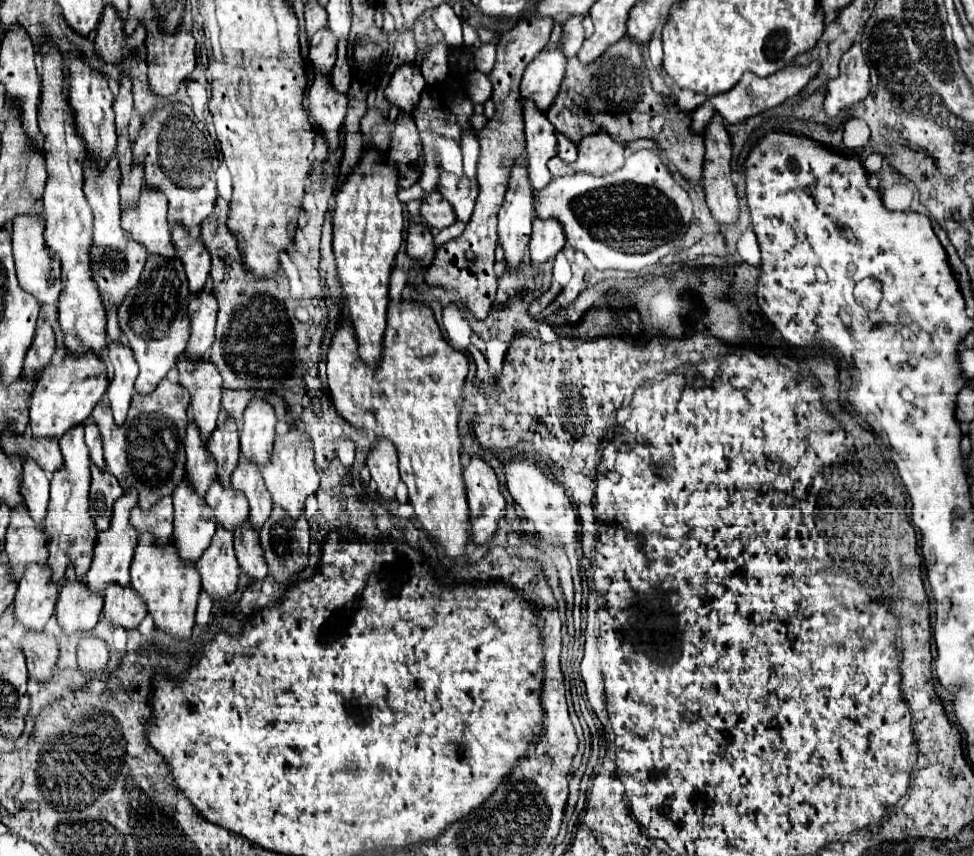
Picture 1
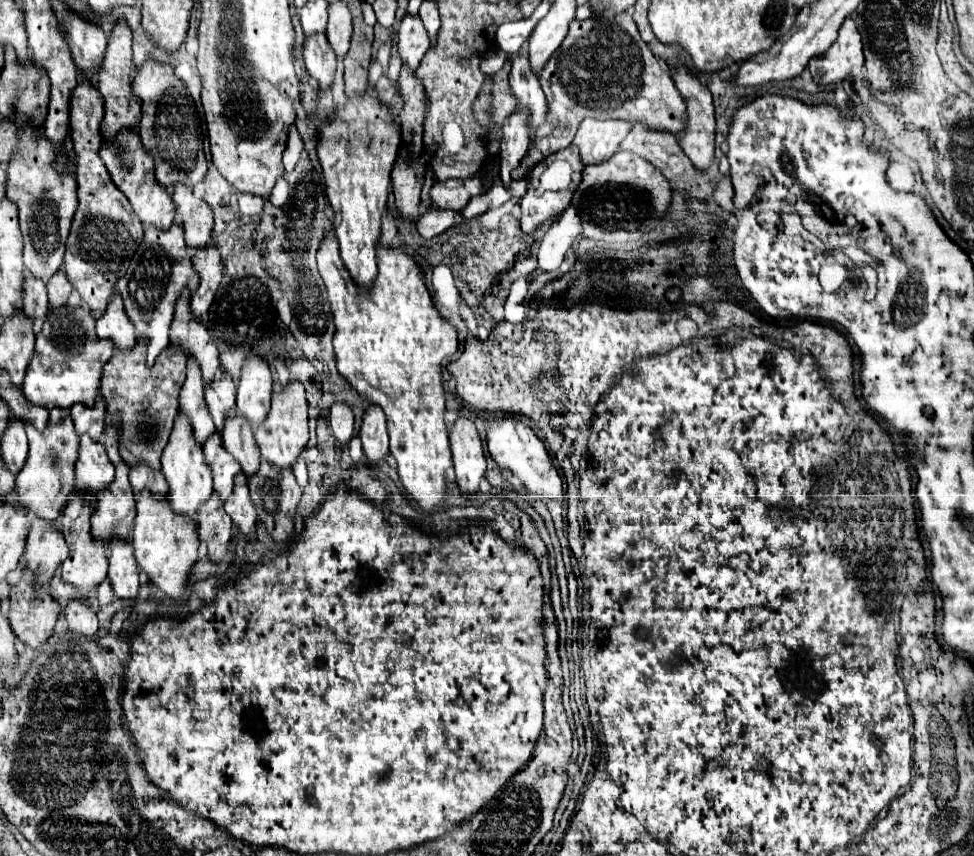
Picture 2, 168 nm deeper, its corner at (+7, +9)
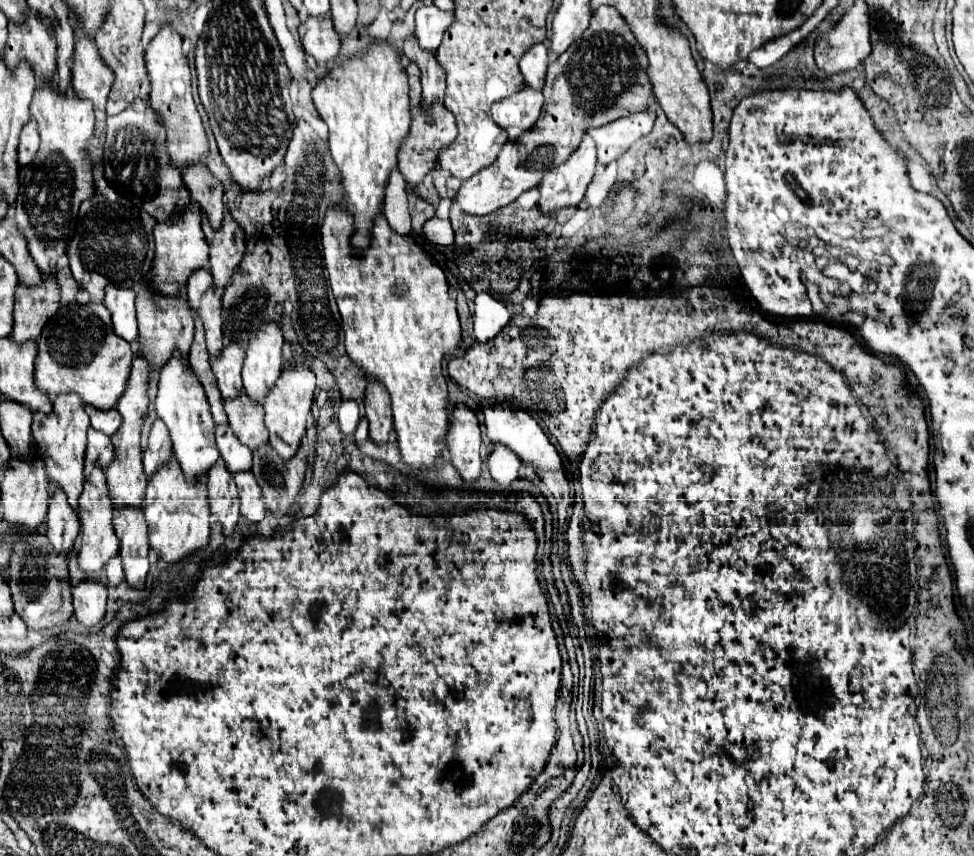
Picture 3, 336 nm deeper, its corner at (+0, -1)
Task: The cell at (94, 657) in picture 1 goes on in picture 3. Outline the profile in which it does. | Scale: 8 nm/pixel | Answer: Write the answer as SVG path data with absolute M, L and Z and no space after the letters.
M78 582L74 594L74 616L86 626L94 626L104 618L108 588L102 582Z

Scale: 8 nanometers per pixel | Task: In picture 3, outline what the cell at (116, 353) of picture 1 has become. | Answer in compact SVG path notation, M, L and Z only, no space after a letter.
M116 286L106 288L104 304L112 312L114 330L118 336L122 336L128 342L138 338L134 300L136 300L136 292L132 288L116 288Z

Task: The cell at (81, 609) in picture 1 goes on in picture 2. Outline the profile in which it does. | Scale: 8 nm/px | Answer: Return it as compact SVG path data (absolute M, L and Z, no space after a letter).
M79 494L67 504L65 508L65 514L63 514L63 536L65 536L65 542L69 546L69 556L67 560L63 562L63 568L61 568L61 578L65 584L73 586L79 594L81 594L81 600L85 600L85 594L95 590L105 578L107 578L107 546L105 544L99 544L93 540L91 536L91 524L89 524L89 518L91 518L91 512L93 512L93 506L89 506Z

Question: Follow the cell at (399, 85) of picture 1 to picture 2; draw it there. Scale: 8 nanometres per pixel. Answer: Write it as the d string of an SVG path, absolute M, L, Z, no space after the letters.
M407 14L397 30L397 54L401 58L401 64L409 66L409 70L415 72L427 50L429 50L429 36L423 22Z

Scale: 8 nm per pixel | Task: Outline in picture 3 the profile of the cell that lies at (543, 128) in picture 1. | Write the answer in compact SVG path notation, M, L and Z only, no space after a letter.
M544 42L534 44L520 58L520 70L524 74L524 82L534 90L542 90L546 68L548 68L548 48Z

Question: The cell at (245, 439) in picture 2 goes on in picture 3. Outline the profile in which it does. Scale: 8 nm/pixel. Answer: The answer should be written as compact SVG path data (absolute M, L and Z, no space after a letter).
M240 394L238 398L228 398L224 402L224 408L228 414L230 426L242 444L246 444L248 448L254 450L268 442L266 426L262 422L262 418L264 418L262 406L254 406L246 398L246 394Z

